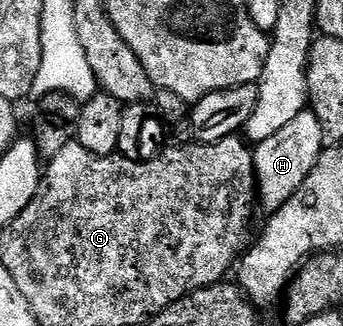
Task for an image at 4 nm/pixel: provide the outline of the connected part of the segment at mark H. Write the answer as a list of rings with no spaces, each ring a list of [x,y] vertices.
[[[306,107],[299,115],[295,115],[295,119],[291,119],[291,123],[287,123],[287,127],[283,127],[276,135],[271,135],[271,139],[263,139],[253,149],[259,205],[260,208],[265,208],[266,214],[283,207],[283,203],[287,203],[287,199],[291,199],[291,195],[299,191],[303,179],[311,175],[324,145],[319,119],[312,109]]]

